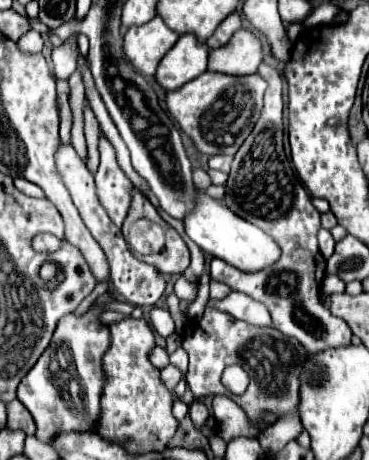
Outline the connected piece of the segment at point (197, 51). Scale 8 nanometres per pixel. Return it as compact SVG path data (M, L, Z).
M182 35L176 41L176 45L162 57L156 71L156 81L166 91L178 89L178 85L192 81L194 77L200 77L208 69L208 53L208 45L200 43L196 35Z

